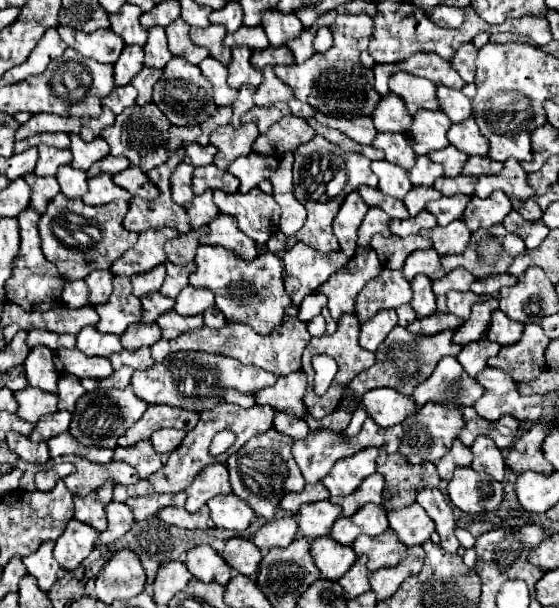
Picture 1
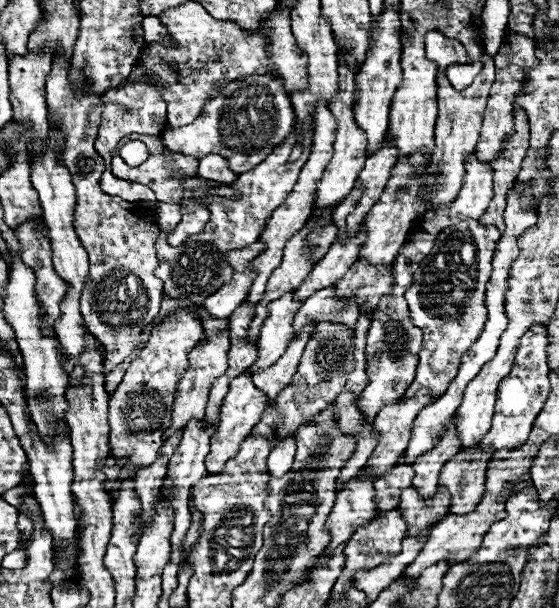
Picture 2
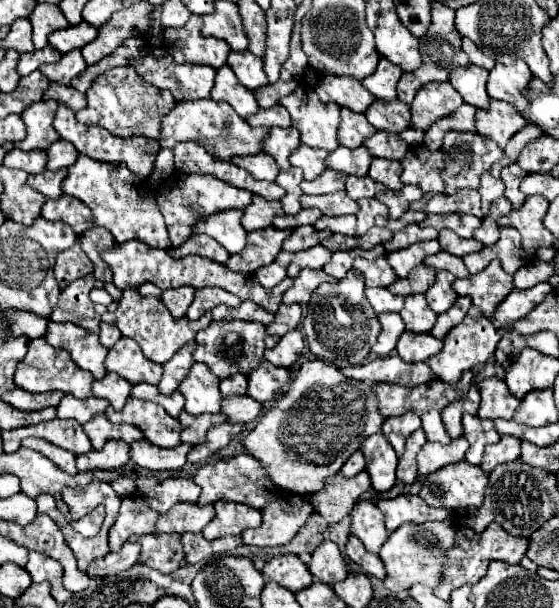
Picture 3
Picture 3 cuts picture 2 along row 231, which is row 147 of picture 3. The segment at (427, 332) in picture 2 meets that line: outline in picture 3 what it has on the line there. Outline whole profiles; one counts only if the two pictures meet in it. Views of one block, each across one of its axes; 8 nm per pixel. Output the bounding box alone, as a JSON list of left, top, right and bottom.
[444,132,502,194]

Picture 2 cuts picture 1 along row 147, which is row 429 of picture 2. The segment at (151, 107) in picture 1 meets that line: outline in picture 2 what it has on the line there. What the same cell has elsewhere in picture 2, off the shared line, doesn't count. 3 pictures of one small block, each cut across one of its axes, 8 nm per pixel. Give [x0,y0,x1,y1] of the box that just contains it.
[108,310,202,486]

